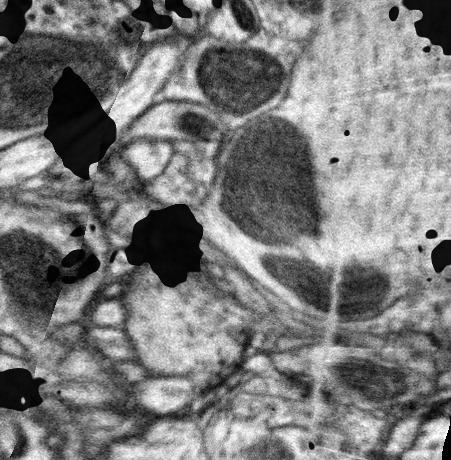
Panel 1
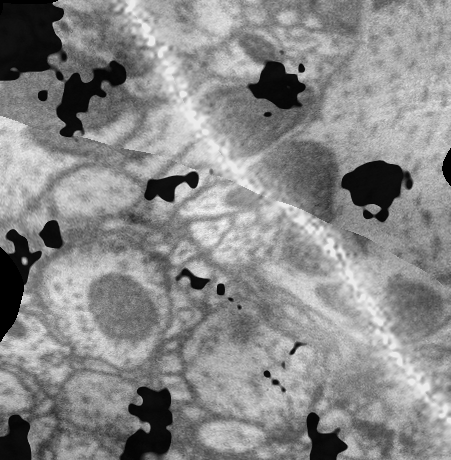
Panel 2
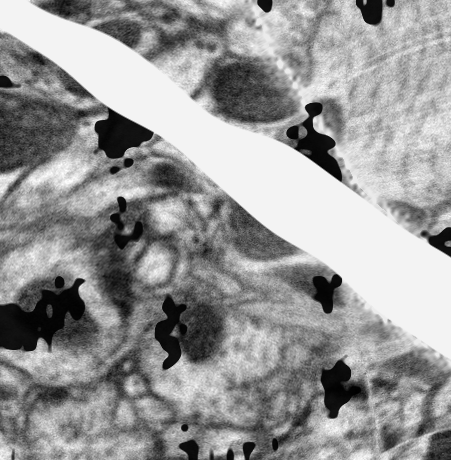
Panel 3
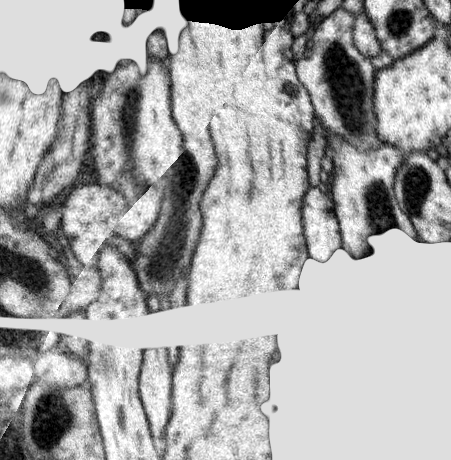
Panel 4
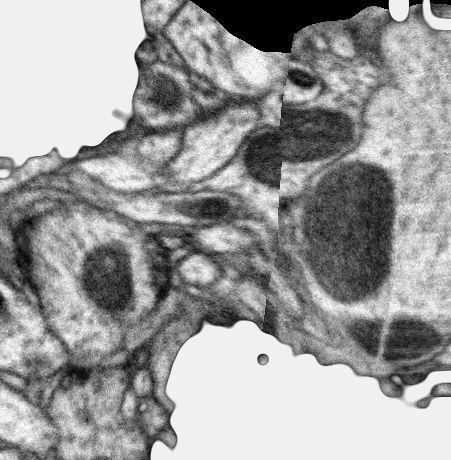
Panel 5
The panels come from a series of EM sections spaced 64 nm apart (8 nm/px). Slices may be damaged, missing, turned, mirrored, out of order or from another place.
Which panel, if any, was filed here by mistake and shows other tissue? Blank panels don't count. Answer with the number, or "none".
4

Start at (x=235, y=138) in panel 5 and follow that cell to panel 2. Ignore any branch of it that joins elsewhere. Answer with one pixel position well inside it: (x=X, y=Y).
(x=168, y=128)

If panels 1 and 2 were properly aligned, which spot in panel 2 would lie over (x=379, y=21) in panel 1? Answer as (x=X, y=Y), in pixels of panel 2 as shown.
(x=415, y=50)

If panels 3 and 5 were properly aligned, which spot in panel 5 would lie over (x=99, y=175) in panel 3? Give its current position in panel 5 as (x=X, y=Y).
(x=146, y=194)

